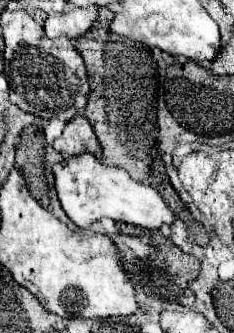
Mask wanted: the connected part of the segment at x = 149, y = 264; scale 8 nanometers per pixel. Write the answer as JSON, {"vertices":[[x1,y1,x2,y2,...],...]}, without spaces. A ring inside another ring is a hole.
{"vertices":[[124,224,124,230,120,230,120,226,116,226,116,230,120,234,128,234,128,236,148,236,152,240,154,246,154,254,144,258,144,264,138,268,138,272,134,272,132,284,136,290,136,300,140,306,140,314,152,314,152,302,154,300,166,300,166,302,176,302,184,308,192,308,194,304,194,292,190,290,190,282,196,280,198,272,200,272,200,262,190,256,184,254,178,246,174,246,168,238,164,238,158,230,144,230,144,228,132,228]]}

